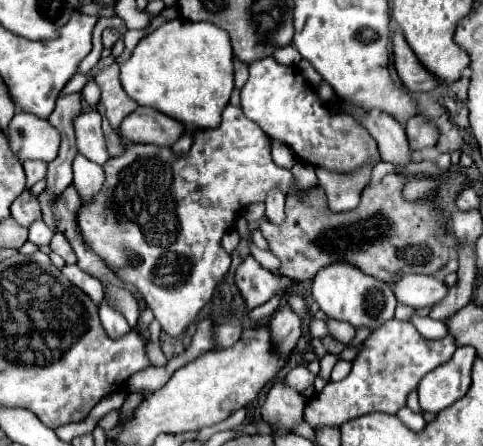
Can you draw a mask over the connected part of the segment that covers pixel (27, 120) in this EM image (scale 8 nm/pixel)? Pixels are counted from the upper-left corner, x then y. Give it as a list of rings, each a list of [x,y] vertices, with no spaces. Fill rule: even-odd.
[[[16,114],[10,124],[10,148],[24,160],[44,160],[52,162],[60,148],[60,132],[42,118],[32,114]]]

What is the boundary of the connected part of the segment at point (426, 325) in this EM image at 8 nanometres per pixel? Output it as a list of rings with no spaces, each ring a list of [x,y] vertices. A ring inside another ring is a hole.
[[[412,316],[410,322],[416,326],[416,330],[428,338],[428,340],[440,340],[448,334],[448,330],[444,328],[444,324],[440,324],[440,320],[432,320],[432,318],[422,318],[422,316]]]

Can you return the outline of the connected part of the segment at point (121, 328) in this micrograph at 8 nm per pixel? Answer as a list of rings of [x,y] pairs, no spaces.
[[[106,300],[100,304],[100,322],[102,322],[106,334],[110,338],[114,338],[114,340],[116,338],[122,338],[124,334],[128,334],[132,330],[128,326],[128,322],[124,320],[124,316],[120,312],[116,312],[112,306],[108,306]]]

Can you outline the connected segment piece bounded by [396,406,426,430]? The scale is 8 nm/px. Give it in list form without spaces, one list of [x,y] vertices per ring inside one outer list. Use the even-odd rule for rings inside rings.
[[[404,406],[404,408],[400,408],[398,412],[396,412],[396,416],[410,428],[410,430],[420,430],[420,428],[424,428],[424,418],[422,418],[422,414],[416,414],[416,412],[412,412],[408,406]]]

